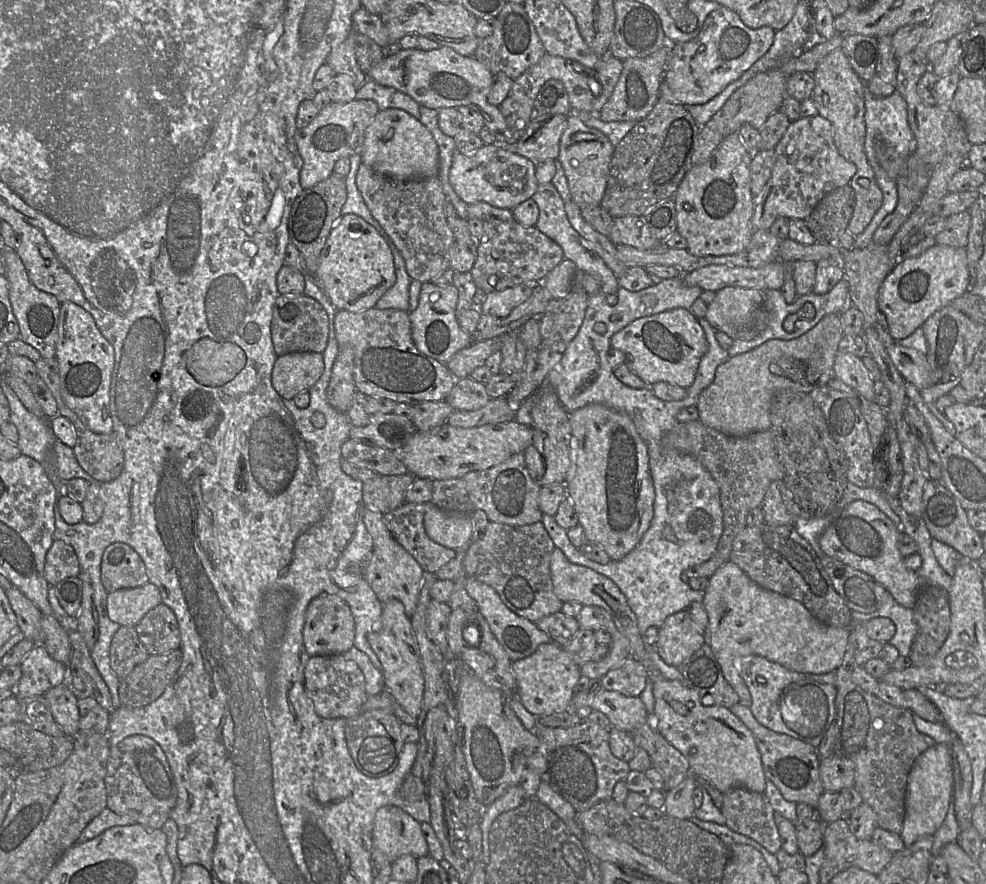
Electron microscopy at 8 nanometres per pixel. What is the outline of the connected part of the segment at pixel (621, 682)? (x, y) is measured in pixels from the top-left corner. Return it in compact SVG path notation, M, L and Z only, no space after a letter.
M628 657L618 667L611 669L601 679L602 686L625 696L640 696L646 687L648 675L635 659Z

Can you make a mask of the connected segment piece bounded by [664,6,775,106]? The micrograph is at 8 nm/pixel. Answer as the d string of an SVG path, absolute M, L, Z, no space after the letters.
M721 6L713 10L705 19L699 34L692 40L671 45L664 82L670 90L673 103L684 106L704 104L719 94L727 85L737 80L771 47L775 30L769 26L753 29L746 26L737 13Z

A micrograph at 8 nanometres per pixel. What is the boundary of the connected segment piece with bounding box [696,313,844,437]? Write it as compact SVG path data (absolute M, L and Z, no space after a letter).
M832 313L824 316L814 327L797 338L771 339L748 352L730 357L718 366L713 382L700 394L696 405L698 420L703 425L732 437L745 437L756 432L769 431L770 408L778 393L783 391L810 393L817 387L828 385L834 377L834 361L843 336L841 314Z

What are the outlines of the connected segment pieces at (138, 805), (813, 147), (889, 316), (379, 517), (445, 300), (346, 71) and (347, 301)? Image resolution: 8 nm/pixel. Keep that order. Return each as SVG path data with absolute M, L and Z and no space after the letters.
M132 735L111 746L105 776L107 806L152 829L162 829L176 805L177 788L161 746L146 735Z
M819 114L791 121L774 150L776 161L771 177L762 192L754 197L752 226L755 230L770 230L774 221L780 217L805 220L826 194L848 185L857 171L856 166L839 153L834 143L831 123Z
M933 245L921 255L907 258L884 279L878 294L879 310L885 314L894 341L911 335L936 311L968 292L970 277L965 248Z
M365 508L363 521L373 539L373 551L369 561L362 568L362 575L382 604L393 598L398 599L403 603L405 613L410 618L417 607L424 570L414 557L394 539L384 522L382 513Z
M426 282L421 285L417 308L409 312L411 336L417 349L444 364L473 341L473 336L466 333L457 321L457 301L458 290L452 284L438 286L432 282Z
M346 39L334 48L327 57L326 63L336 75L349 76L356 90L360 89L367 80L367 74L362 72L357 63L353 43L350 39Z
M347 214L339 219L327 238L320 255L316 278L337 310L360 312L374 308L381 296L396 282L393 254L385 239L372 225L357 215Z

